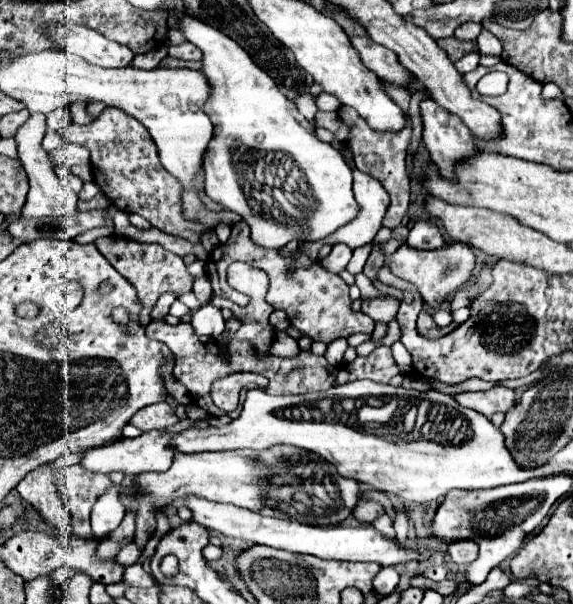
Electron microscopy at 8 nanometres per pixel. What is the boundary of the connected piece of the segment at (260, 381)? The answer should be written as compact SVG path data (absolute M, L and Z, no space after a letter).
M231 373L231 375L225 375L217 381L213 381L213 385L211 385L213 403L219 409L223 409L225 413L231 413L233 409L237 409L241 389L251 385L251 383L265 389L269 381L267 381L267 377L255 375L255 373Z

